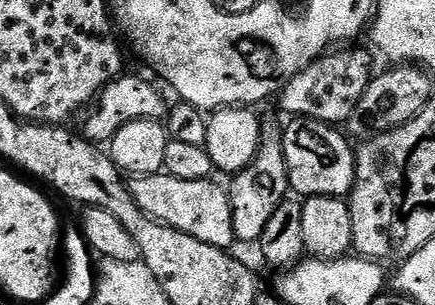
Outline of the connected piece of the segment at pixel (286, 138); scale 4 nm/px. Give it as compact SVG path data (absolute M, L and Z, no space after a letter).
M294 117L283 129L283 151L289 168L289 187L298 198L348 198L357 178L355 149L340 128L315 119Z

